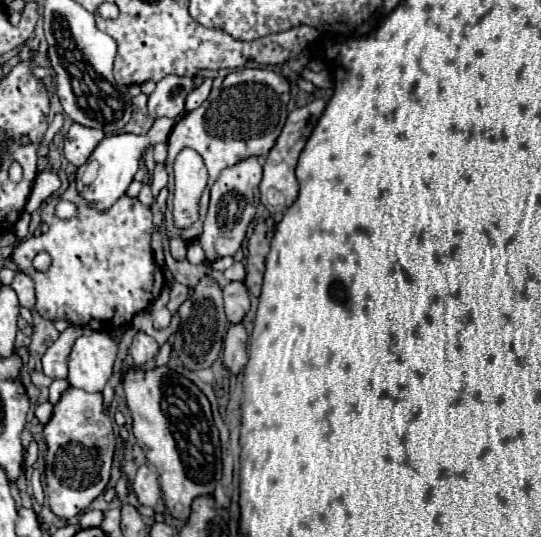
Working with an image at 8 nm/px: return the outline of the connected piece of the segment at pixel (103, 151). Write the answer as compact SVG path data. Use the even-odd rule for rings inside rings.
M156 118L152 128L146 132L146 134L114 134L114 136L106 136L92 152L90 160L98 162L98 172L96 172L96 178L90 182L90 184L82 184L82 172L84 168L78 168L78 176L76 176L76 182L78 182L78 188L80 192L86 196L88 202L92 202L98 210L104 210L104 208L110 208L120 196L126 194L126 188L128 184L132 182L138 166L140 166L140 160L142 160L142 154L148 146L152 144L158 144L158 142L166 142L168 140L168 134L174 126L174 120L172 118Z

